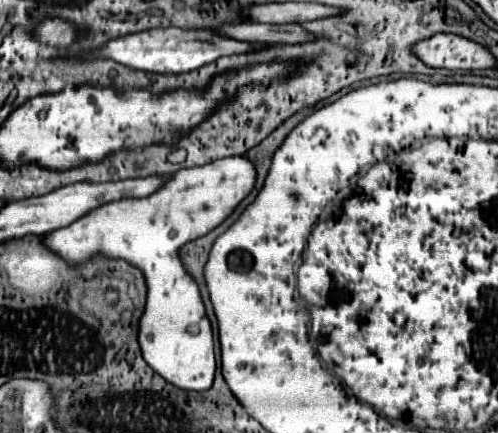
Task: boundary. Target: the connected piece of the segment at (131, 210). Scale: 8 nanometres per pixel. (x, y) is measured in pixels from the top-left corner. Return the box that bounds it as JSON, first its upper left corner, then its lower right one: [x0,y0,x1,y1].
[45,156,257,390]

